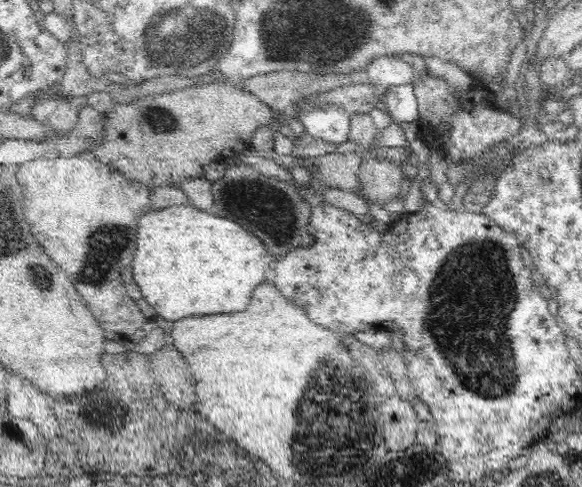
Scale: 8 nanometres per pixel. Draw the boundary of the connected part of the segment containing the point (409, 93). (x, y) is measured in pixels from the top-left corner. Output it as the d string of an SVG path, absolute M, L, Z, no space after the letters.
M413 82L401 86L389 86L382 106L387 107L393 120L397 122L415 122L419 111Z

